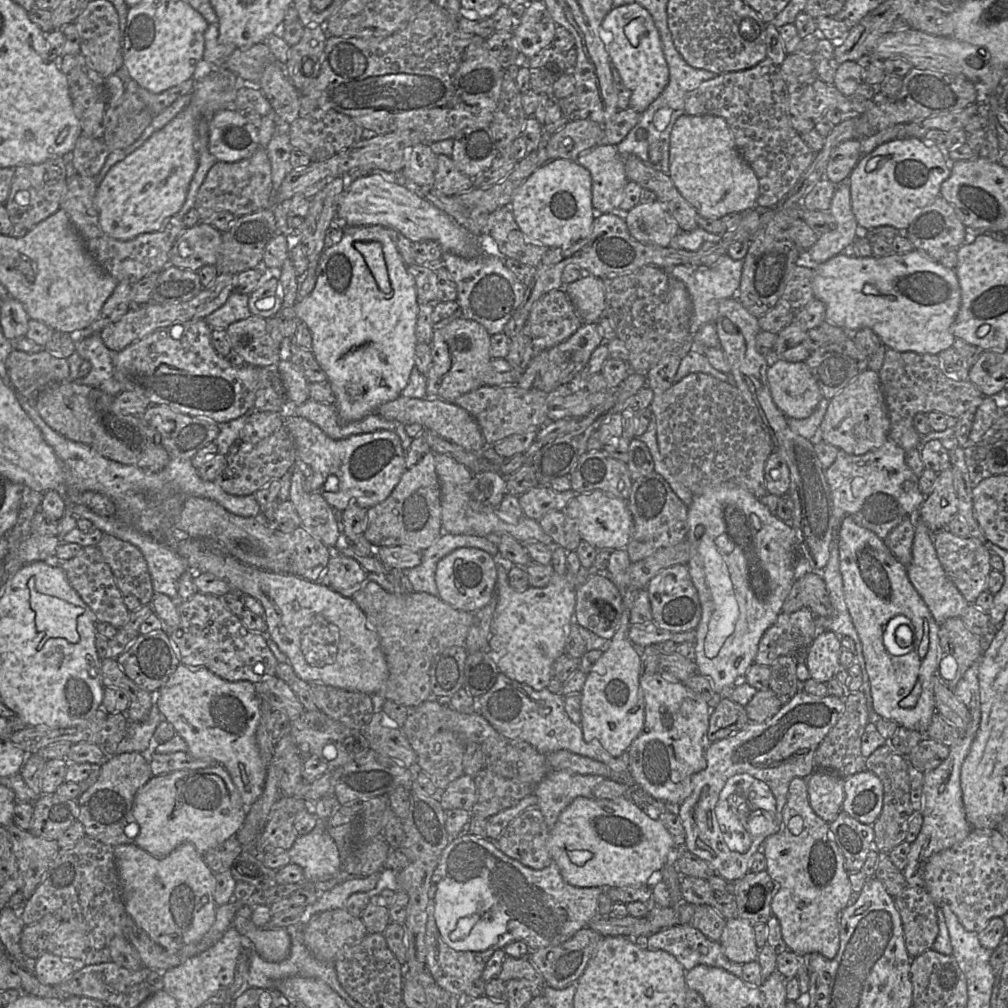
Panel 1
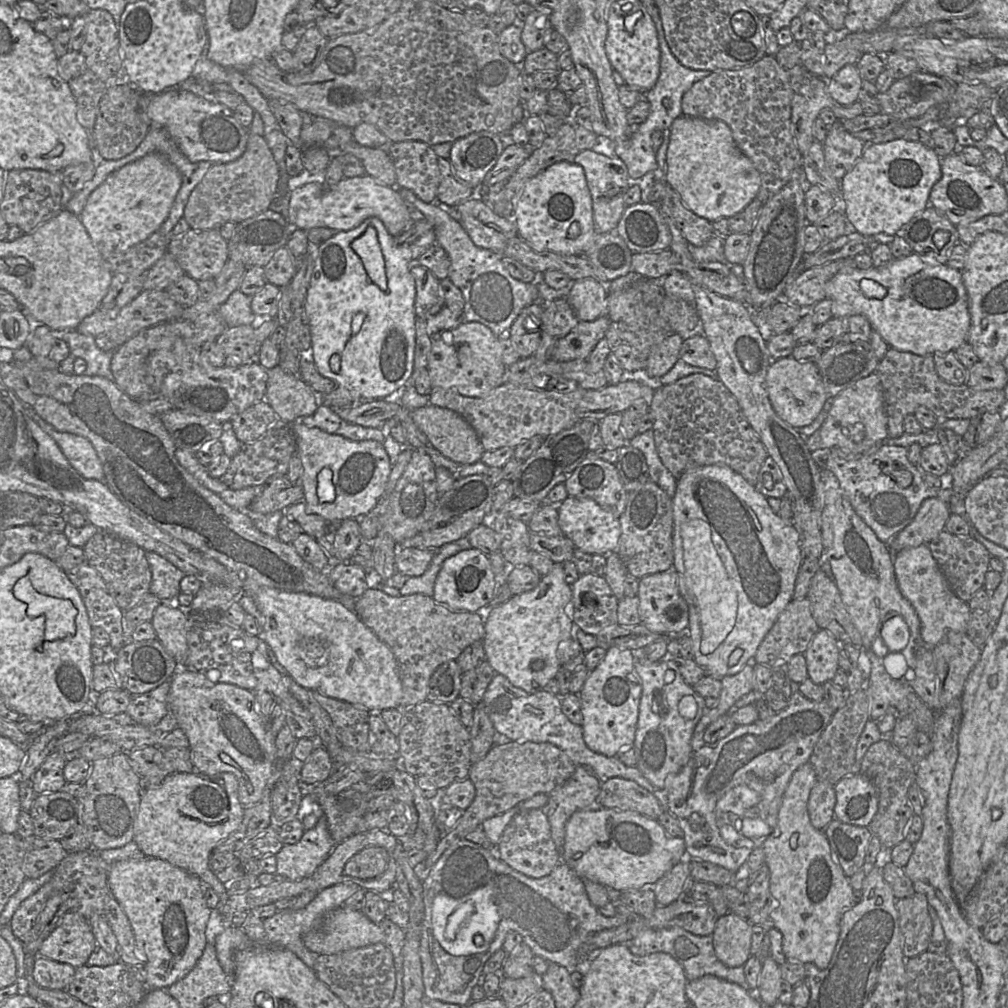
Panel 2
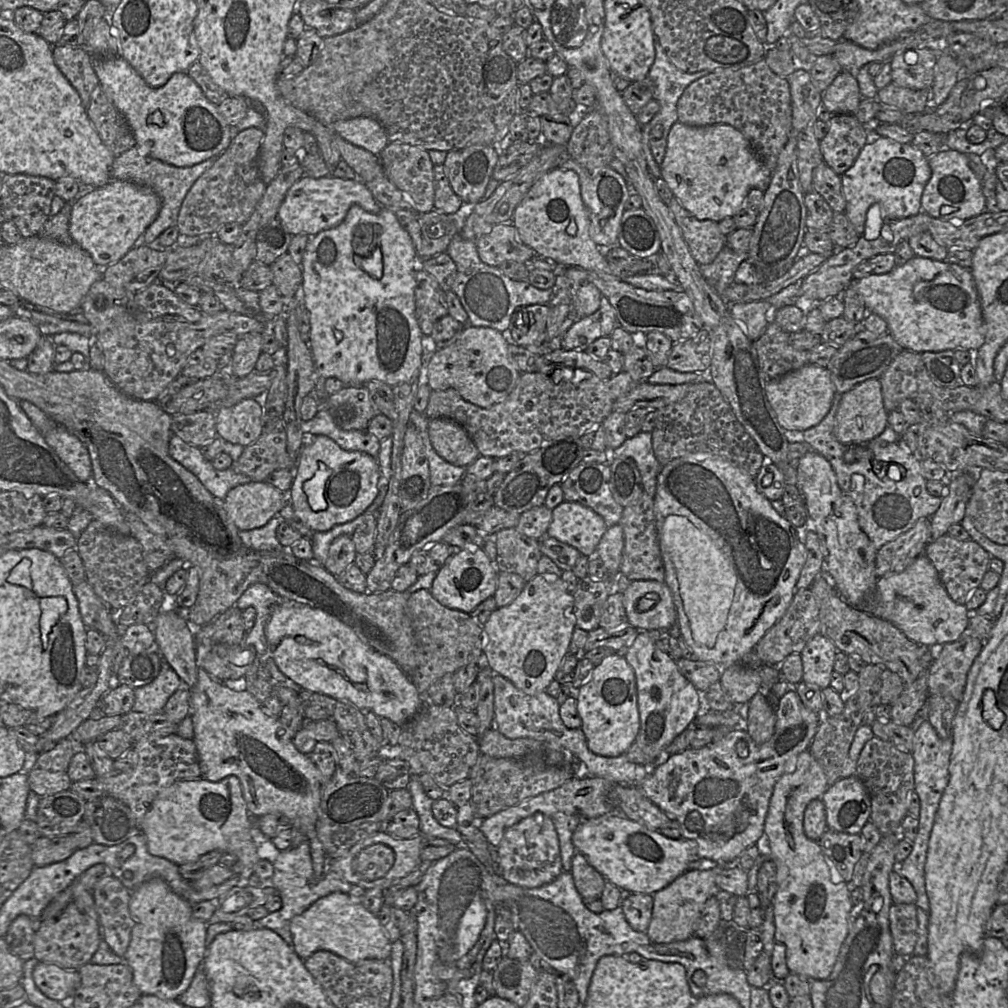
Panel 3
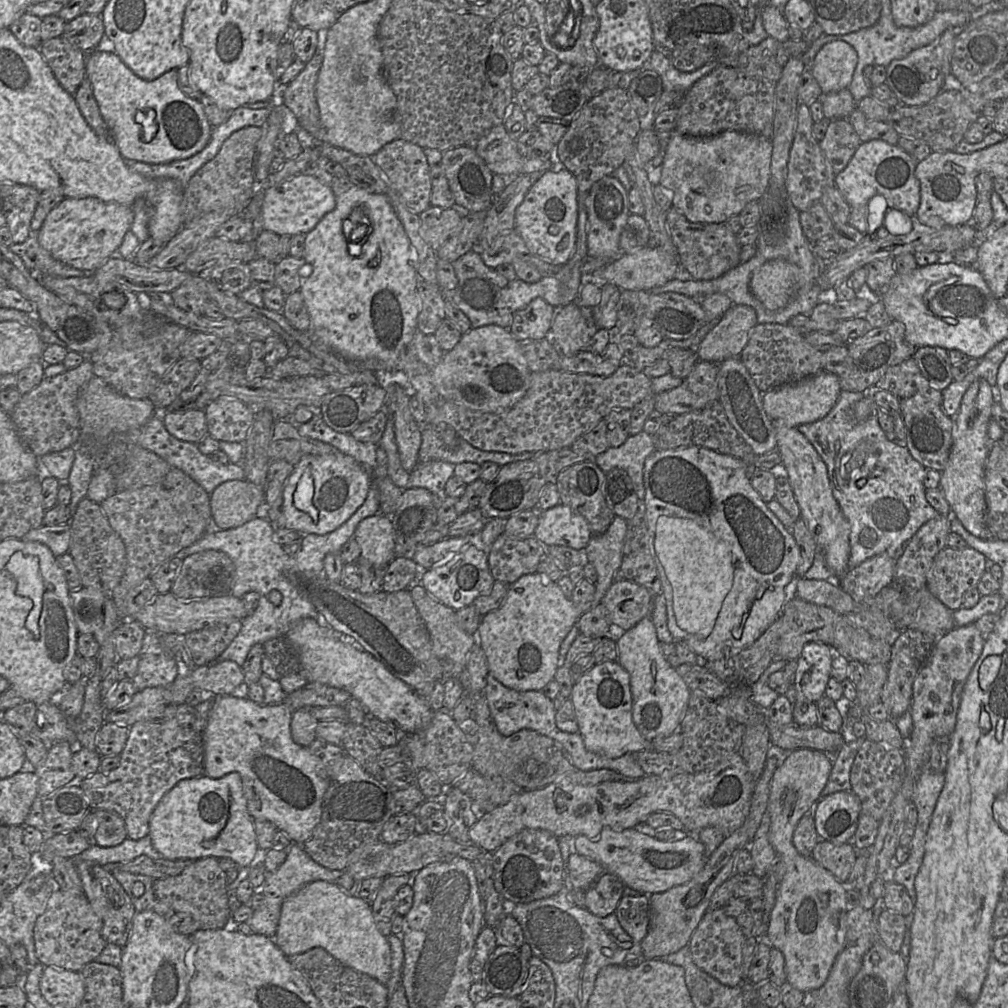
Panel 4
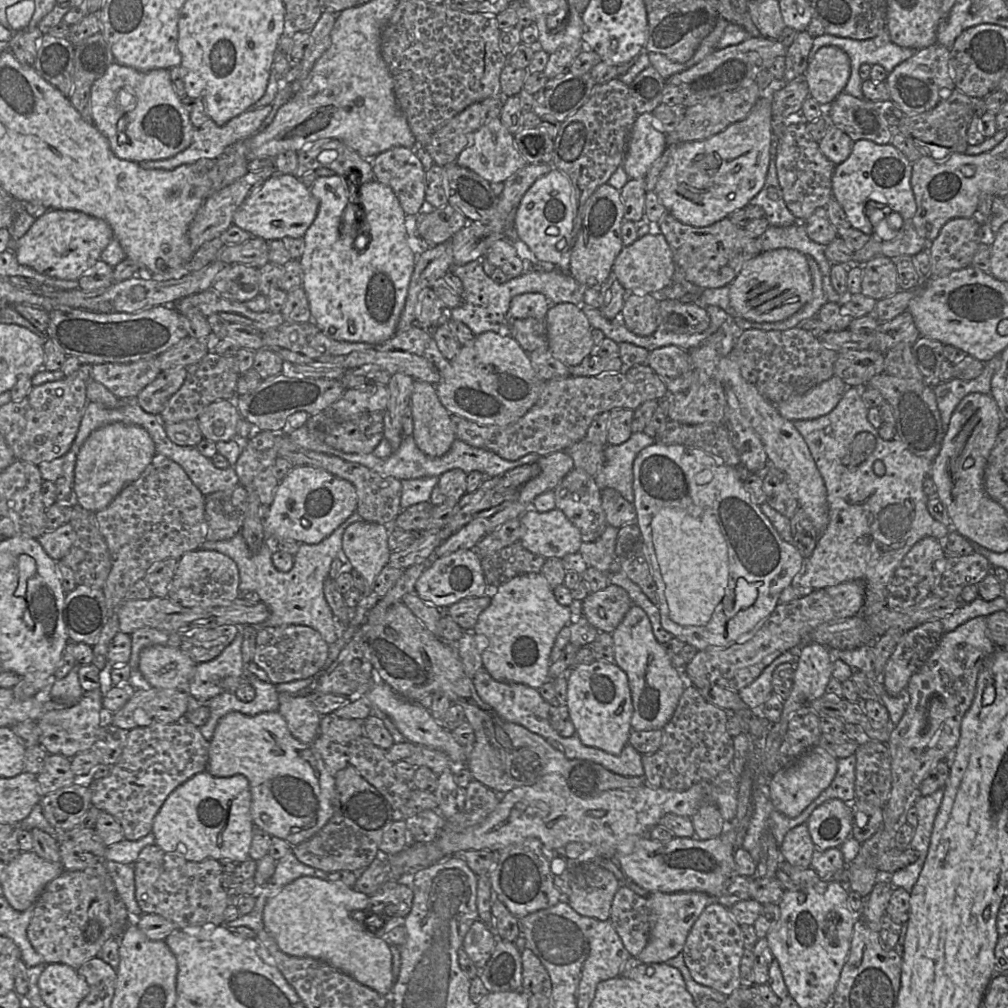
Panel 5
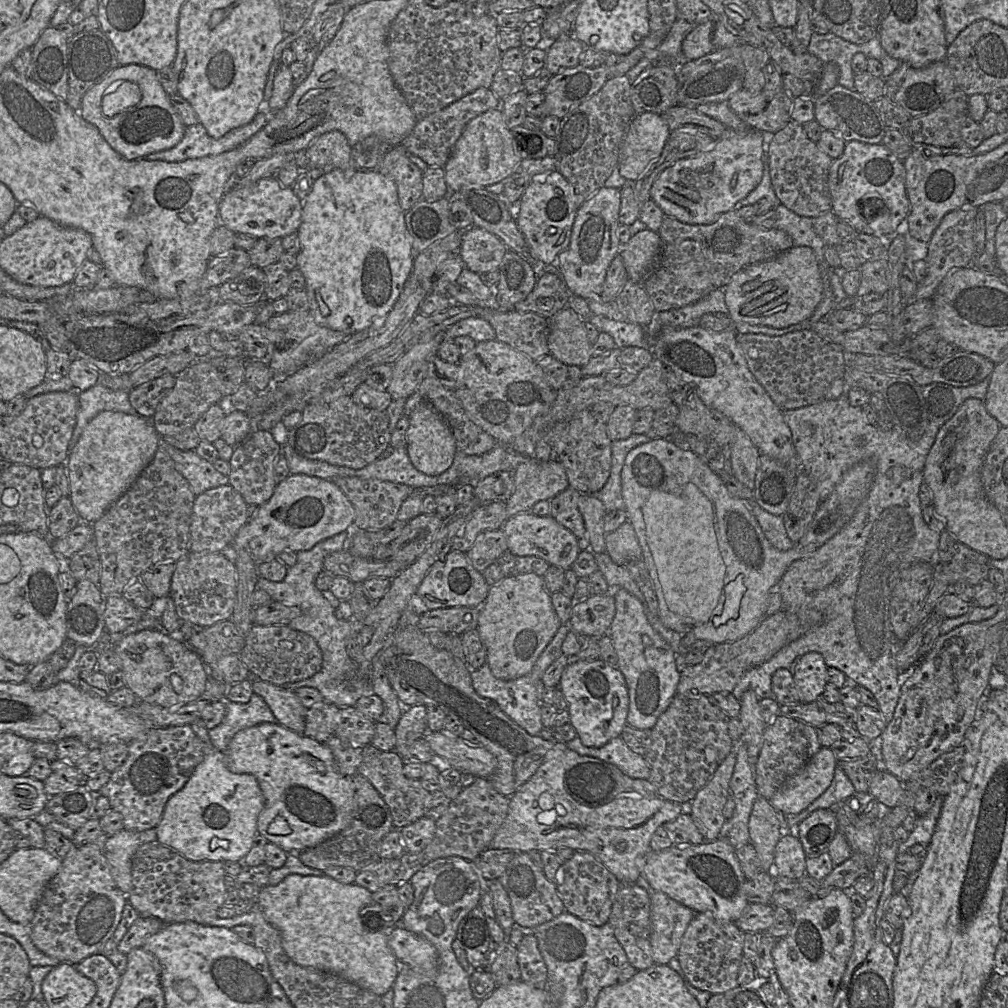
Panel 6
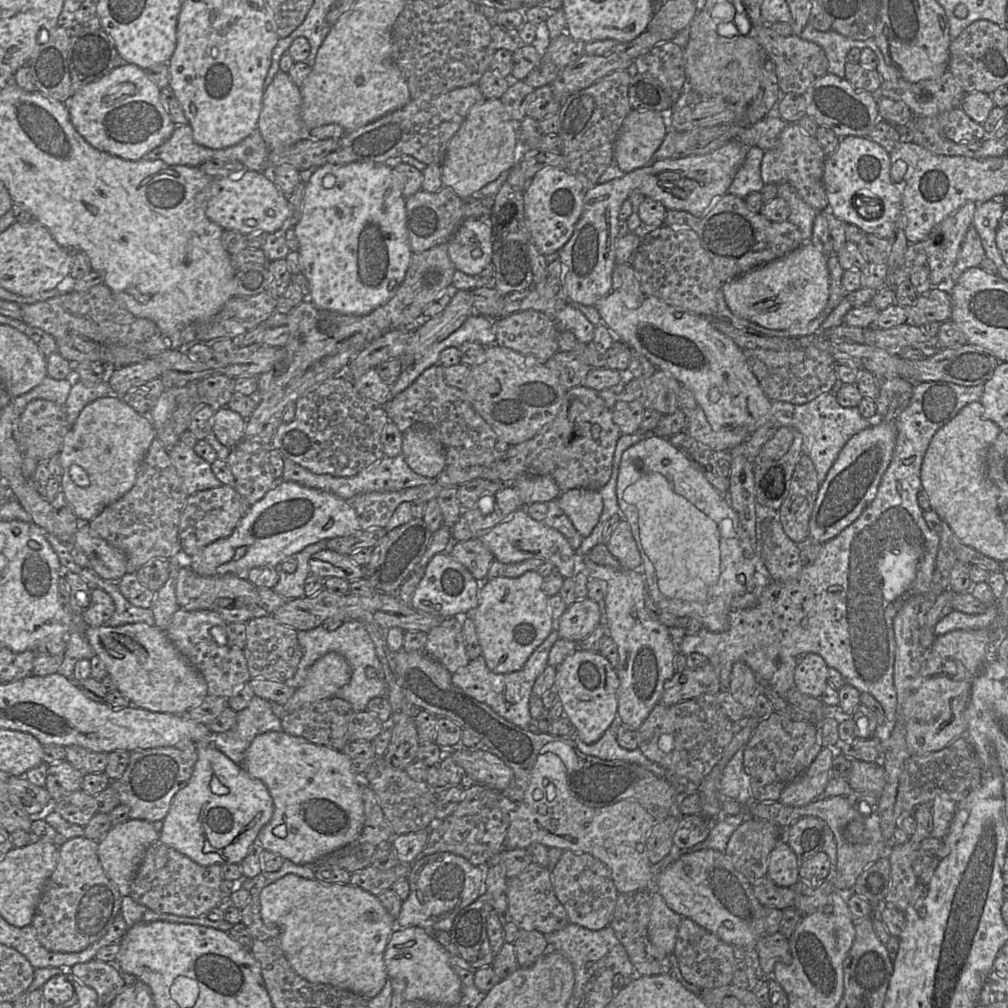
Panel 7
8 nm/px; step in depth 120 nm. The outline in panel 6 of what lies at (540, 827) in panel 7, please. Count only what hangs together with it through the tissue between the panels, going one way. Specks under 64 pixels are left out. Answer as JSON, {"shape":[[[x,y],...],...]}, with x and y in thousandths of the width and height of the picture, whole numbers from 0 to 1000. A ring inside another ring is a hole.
{"shape":[[[542,768],[540,775],[544,785],[528,787],[528,783],[521,783],[521,777],[505,792],[504,807],[486,836],[487,842],[508,843],[510,845],[523,844],[550,844],[557,841],[565,841],[572,845],[582,845],[596,854],[602,862],[612,871],[616,877],[630,877],[635,870],[635,864],[632,859],[632,851],[638,850],[645,843],[645,834],[651,822],[662,815],[670,813],[678,807],[678,800],[673,797],[660,794],[655,791],[648,793],[633,791],[612,791],[606,796],[593,800],[591,802],[582,801],[570,795],[563,787],[563,781],[559,781],[558,794],[551,794],[553,807],[552,815],[548,818],[536,817],[533,813],[534,808],[540,803],[535,800],[535,793],[539,787],[544,787],[550,795],[550,788],[546,785],[546,768]],[[556,799],[566,799],[570,802],[571,808],[564,811],[561,810],[561,803]]]}

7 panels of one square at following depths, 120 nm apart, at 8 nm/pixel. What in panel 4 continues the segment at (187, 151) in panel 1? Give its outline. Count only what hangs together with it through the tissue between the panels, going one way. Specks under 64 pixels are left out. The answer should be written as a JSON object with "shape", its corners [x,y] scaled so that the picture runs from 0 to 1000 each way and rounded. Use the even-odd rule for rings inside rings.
{"shape":[[[93,195],[64,196],[47,212],[38,229],[38,240],[53,257],[76,268],[93,270],[116,250],[132,218],[131,206],[127,204],[105,201]]]}

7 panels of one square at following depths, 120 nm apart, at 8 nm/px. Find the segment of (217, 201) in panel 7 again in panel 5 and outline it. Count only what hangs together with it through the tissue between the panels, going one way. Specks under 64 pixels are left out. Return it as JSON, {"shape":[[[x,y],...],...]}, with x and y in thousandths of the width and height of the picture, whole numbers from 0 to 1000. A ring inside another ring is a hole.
{"shape":[[[278,174],[265,178],[253,187],[231,213],[231,222],[247,230],[250,235],[263,239],[282,236],[301,236],[313,218],[316,206],[315,198],[292,174]]]}

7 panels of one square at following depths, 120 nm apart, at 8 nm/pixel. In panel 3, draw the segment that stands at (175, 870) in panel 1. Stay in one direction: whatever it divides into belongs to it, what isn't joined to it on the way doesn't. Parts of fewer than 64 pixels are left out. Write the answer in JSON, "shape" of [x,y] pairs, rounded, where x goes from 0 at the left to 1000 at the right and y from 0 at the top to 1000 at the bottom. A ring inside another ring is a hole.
{"shape":[[[159,870],[151,871],[129,885],[130,930],[122,948],[141,987],[176,992],[188,979],[204,944],[204,915],[190,910],[190,898],[174,887]]]}

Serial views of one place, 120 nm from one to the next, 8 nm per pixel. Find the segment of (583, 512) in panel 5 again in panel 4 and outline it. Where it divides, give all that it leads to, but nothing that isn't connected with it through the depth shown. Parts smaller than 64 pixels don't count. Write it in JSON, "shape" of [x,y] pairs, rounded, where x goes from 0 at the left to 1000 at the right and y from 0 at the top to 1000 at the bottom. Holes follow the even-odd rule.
{"shape":[[[576,458],[558,466],[551,477],[556,500],[562,501],[570,509],[578,512],[586,526],[587,531],[598,530],[610,514],[609,509],[603,503],[599,491],[599,479],[601,470],[589,458]]]}

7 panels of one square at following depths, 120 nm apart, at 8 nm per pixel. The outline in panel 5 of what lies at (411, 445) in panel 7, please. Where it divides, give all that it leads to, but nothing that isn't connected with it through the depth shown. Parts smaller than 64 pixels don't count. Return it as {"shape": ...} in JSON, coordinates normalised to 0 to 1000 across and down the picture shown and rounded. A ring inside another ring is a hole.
{"shape":[[[412,377],[408,393],[408,406],[410,411],[410,431],[415,444],[427,453],[437,453],[443,449],[452,435],[447,411],[435,395],[430,381]]]}

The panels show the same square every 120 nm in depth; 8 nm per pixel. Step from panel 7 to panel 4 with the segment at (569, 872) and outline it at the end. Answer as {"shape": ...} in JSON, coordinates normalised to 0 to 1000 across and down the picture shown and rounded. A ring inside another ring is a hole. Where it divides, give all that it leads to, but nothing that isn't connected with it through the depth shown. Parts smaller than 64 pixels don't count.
{"shape":[[[599,865],[580,884],[580,901],[593,910],[601,910],[610,905],[618,885],[618,876],[610,868]]]}

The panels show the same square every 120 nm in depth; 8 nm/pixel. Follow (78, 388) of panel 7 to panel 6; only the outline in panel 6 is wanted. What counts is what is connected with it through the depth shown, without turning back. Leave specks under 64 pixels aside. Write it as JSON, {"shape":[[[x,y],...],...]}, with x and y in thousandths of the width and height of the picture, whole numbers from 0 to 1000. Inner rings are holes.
{"shape":[[[97,379],[86,387],[77,389],[78,405],[75,421],[67,440],[67,450],[79,435],[88,418],[101,408],[136,411],[128,398],[128,389],[111,387]]]}

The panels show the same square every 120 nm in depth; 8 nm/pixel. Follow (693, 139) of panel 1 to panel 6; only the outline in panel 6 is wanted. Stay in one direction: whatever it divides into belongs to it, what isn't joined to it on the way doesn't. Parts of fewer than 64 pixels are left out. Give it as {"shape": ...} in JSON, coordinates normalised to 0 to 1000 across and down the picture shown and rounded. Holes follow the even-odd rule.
{"shape":[[[744,129],[739,133],[731,133],[724,137],[713,137],[707,145],[702,149],[691,152],[688,155],[676,157],[670,160],[666,165],[659,168],[649,180],[645,188],[645,197],[647,197],[652,204],[658,209],[660,213],[664,213],[680,222],[701,223],[707,221],[717,211],[730,206],[731,201],[739,196],[747,188],[754,182],[757,173],[757,132],[751,129]]]}

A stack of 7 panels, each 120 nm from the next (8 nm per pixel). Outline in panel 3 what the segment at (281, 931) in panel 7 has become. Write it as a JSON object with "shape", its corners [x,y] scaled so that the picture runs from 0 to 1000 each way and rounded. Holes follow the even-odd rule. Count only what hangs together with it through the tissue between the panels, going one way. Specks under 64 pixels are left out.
{"shape":[[[329,885],[292,909],[288,914],[288,925],[291,942],[300,952],[316,942],[329,944],[349,955],[363,951],[384,953],[388,946],[389,936],[374,909],[340,885]]]}

